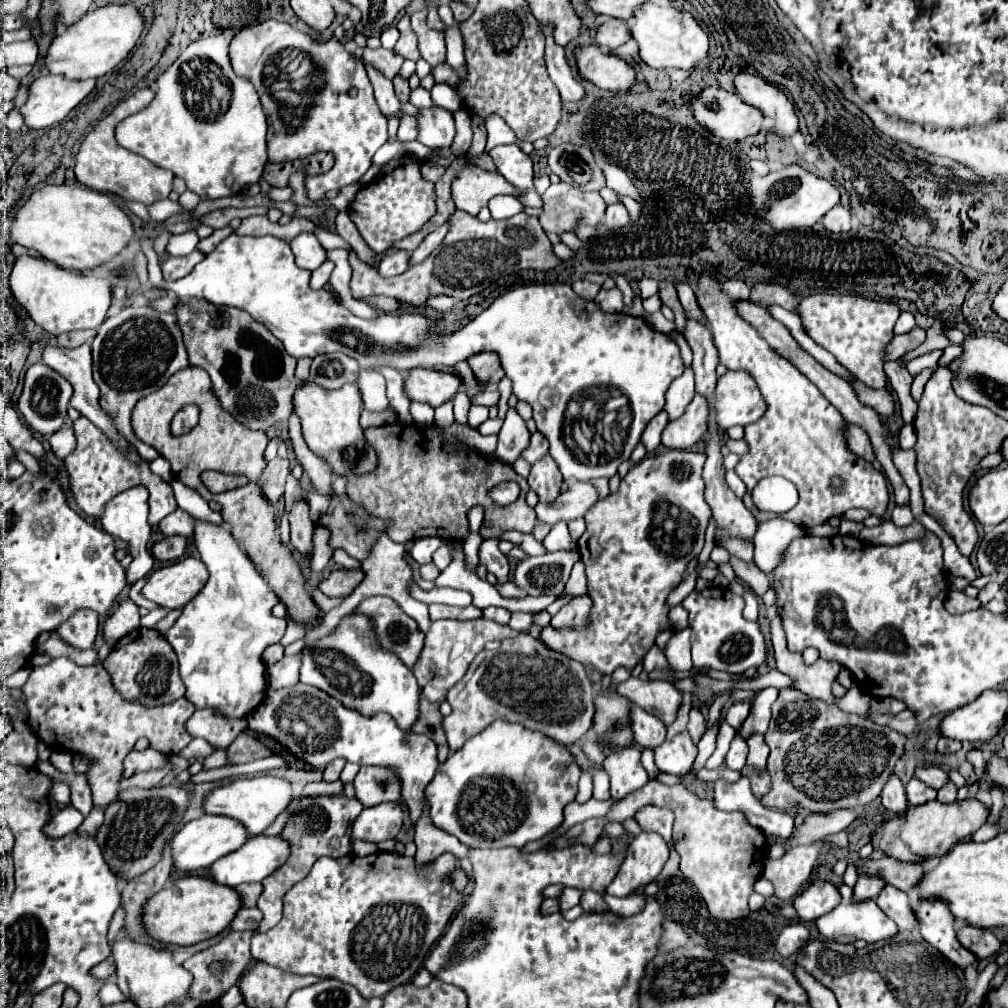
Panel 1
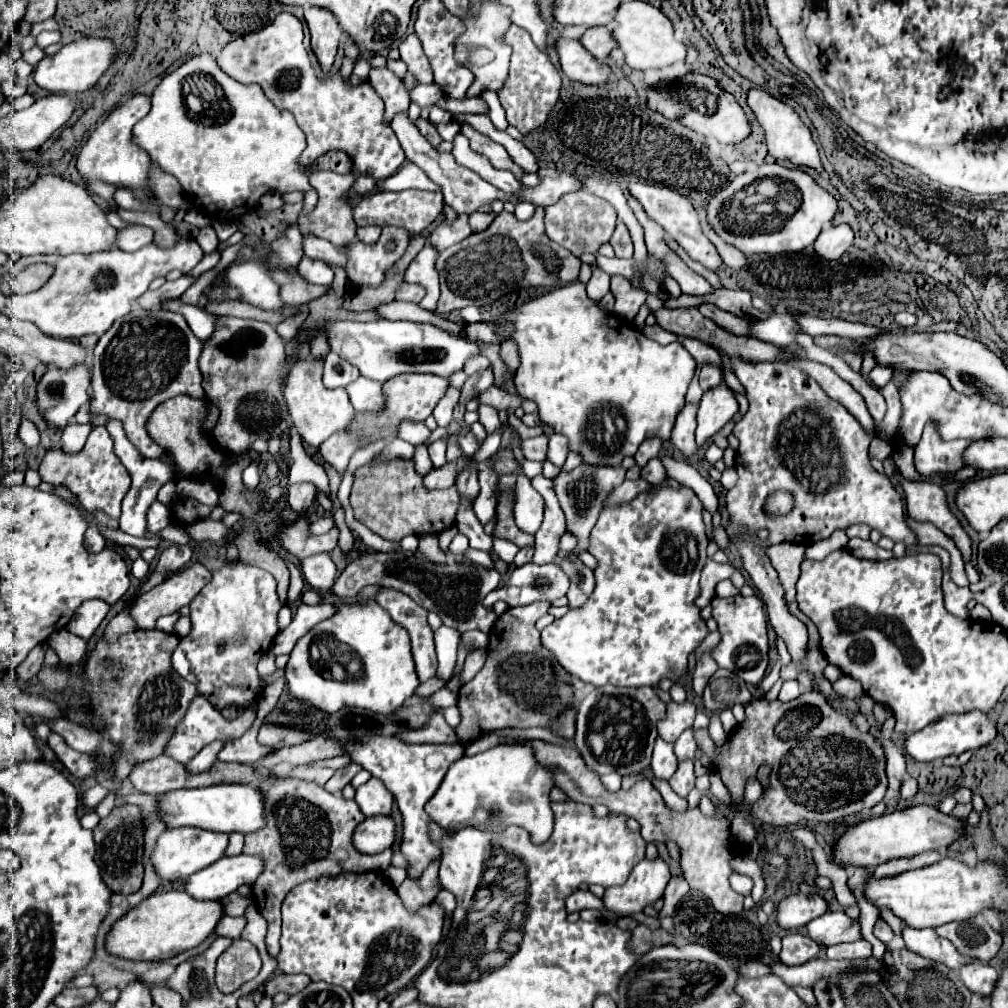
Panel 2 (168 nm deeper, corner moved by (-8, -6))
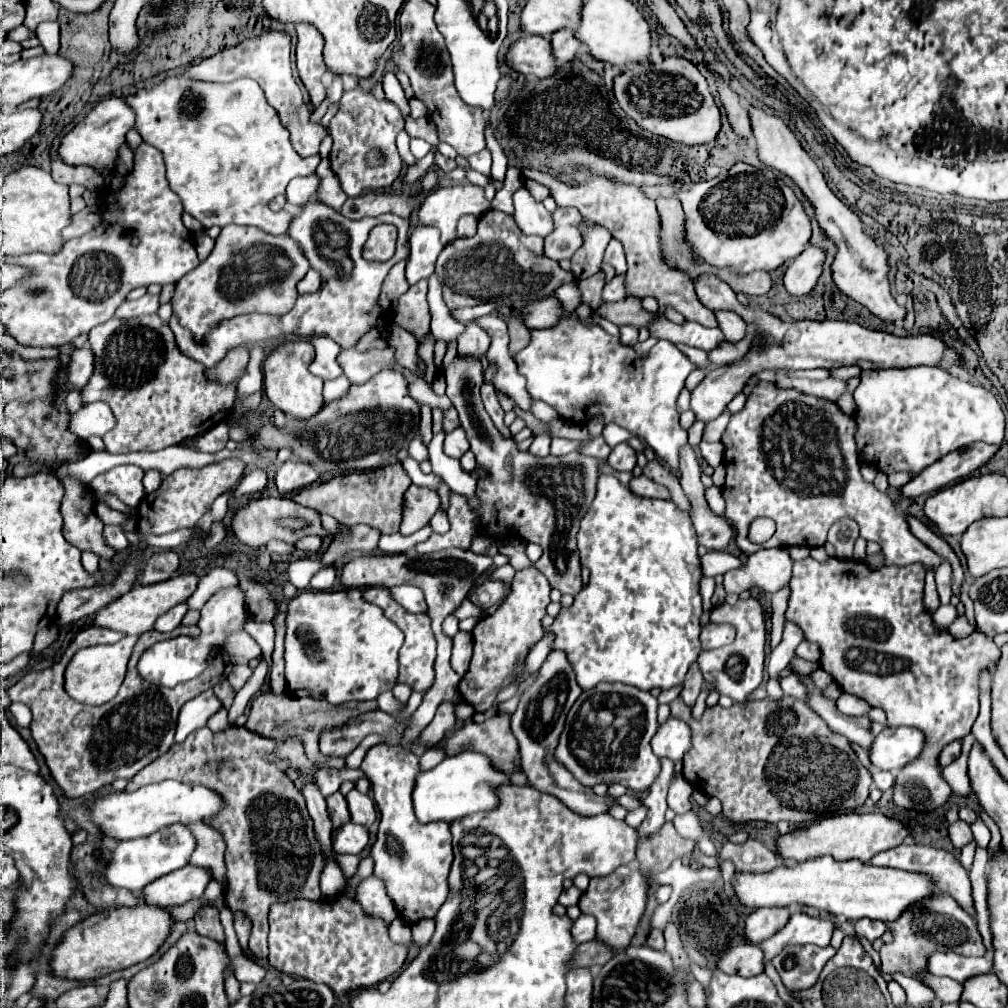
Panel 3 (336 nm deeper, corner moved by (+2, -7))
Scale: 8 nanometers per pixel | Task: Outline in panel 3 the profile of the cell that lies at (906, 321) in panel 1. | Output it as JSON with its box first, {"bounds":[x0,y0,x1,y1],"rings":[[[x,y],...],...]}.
{"bounds":[750,108,906,322],"rings":[[[750,108],[750,120],[752,120],[752,132],[754,132],[754,138],[758,144],[760,160],[766,166],[776,168],[778,172],[788,176],[802,190],[802,194],[814,208],[820,230],[824,232],[824,236],[828,240],[834,242],[836,256],[834,256],[834,262],[830,268],[832,268],[832,280],[834,280],[838,292],[842,292],[848,298],[852,298],[854,302],[862,304],[874,316],[878,316],[886,322],[902,322],[906,308],[898,306],[890,292],[890,282],[888,282],[890,266],[888,266],[888,254],[884,252],[884,248],[872,236],[868,236],[864,232],[862,220],[834,196],[834,192],[826,186],[826,180],[824,180],[820,168],[816,166],[816,162],[808,156],[808,152],[800,146],[794,132],[778,116],[768,114],[762,108]]]}

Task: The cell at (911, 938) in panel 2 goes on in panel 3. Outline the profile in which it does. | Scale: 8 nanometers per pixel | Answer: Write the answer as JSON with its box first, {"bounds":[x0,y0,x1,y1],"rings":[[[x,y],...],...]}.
{"bounds":[928,952,992,984],"rings":[[[936,952],[928,960],[928,968],[934,976],[948,976],[962,984],[972,976],[988,974],[992,970],[992,962],[986,958],[966,958],[948,952]]]}

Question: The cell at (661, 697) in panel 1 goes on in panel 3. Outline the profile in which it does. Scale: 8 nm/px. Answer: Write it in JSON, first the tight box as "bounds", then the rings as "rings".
{"bounds":[652,716,690,760],"rings":[[[670,716],[652,738],[652,750],[658,758],[670,758],[670,760],[682,760],[684,754],[690,750],[690,726],[674,716]]]}

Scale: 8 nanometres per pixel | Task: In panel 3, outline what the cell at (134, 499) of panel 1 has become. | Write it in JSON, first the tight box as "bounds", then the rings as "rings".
{"bounds":[104,526,128,550],"rings":[[[104,526],[104,540],[114,550],[126,550],[128,548],[128,540],[126,540],[124,532],[120,530],[120,526]]]}

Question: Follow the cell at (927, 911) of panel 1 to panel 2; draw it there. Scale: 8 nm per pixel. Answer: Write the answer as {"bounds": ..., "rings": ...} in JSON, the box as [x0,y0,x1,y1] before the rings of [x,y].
{"bounds":[960,963,996,995],"rings":[[[966,963],[962,969],[960,969],[960,979],[962,983],[978,993],[978,995],[990,995],[996,987],[996,969],[986,965],[986,963]]]}

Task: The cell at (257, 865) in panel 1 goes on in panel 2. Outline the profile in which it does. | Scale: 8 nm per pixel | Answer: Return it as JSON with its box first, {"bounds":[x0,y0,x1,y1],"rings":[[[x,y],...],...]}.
{"bounds":[186,855,264,899],"rings":[[[254,855],[222,857],[212,867],[206,867],[186,879],[186,893],[196,899],[222,899],[242,885],[252,883],[262,875],[264,861]]]}

